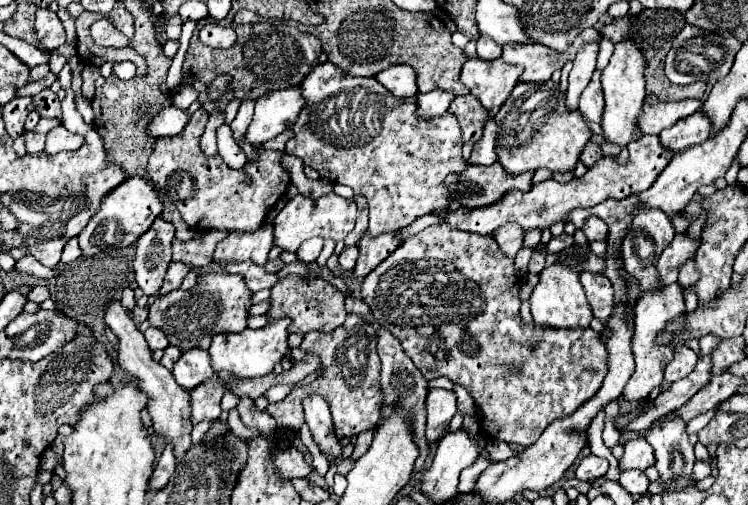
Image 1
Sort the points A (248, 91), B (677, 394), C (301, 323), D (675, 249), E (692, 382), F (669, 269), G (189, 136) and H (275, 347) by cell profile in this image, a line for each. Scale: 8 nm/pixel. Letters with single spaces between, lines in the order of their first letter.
A
B E
C
D F
G
H

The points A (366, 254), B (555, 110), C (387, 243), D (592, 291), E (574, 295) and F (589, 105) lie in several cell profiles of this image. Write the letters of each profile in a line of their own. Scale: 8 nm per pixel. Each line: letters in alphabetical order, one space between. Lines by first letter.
A C
B
D
E
F

